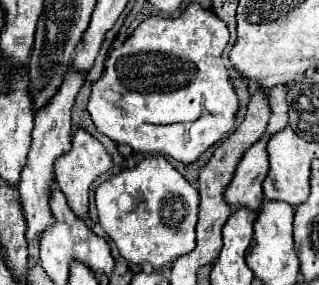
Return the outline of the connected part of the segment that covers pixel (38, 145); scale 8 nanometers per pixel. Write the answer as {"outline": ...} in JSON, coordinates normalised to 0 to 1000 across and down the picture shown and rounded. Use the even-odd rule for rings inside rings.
{"outline":[[[216,235],[204,284],[191,291],[185,319],[166,333],[160,361],[129,375],[129,389],[110,396],[110,446],[97,467],[97,523],[85,544],[85,579],[66,600],[66,635],[60,635],[60,677],[66,677],[66,712],[78,733],[78,775],[85,775],[85,839],[122,839],[129,811],[141,796],[166,789],[166,747],[154,740],[154,656],[172,635],[166,614],[166,572],[185,544],[210,537],[223,523],[223,375],[235,361],[235,340],[260,291],[273,284],[266,249],[248,249],[241,235]]]}

